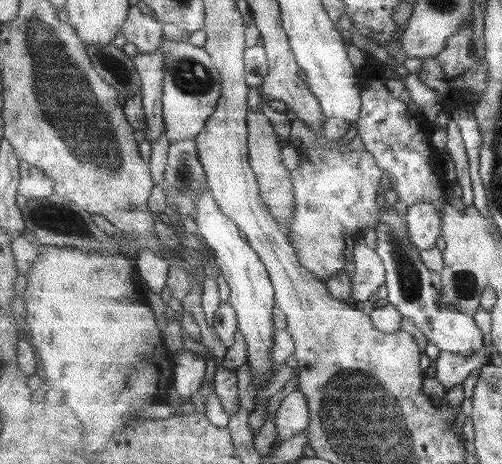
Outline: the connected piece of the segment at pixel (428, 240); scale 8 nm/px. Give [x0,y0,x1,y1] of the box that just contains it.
[404,201,443,251]

